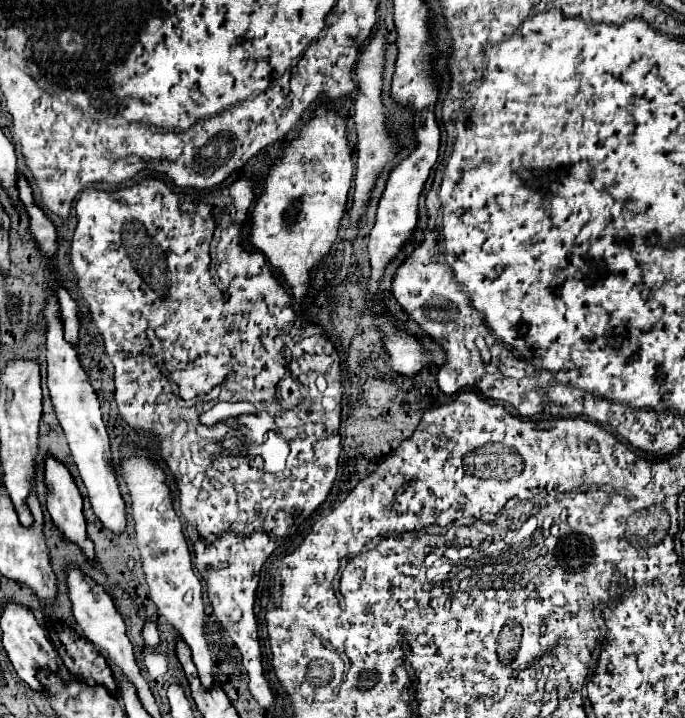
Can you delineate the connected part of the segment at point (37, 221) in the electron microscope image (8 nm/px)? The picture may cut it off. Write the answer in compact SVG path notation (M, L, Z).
M19 177L19 193L21 193L21 201L31 217L31 235L35 237L39 249L43 253L47 253L49 257L57 251L57 235L55 235L55 227L53 223L45 217L45 213L33 203L33 193L31 193L31 187L27 183L25 177Z

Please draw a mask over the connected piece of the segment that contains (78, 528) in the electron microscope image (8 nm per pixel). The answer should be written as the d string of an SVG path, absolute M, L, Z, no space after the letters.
M45 457L45 485L47 485L47 511L53 517L55 527L73 543L77 543L87 559L93 559L93 543L85 533L83 499L69 473L69 469L53 459Z

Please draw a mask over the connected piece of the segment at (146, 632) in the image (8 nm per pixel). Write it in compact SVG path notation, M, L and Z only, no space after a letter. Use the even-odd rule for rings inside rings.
M147 623L145 629L143 629L143 639L145 639L145 645L147 647L155 647L159 643L159 633L157 633L157 627L155 623Z

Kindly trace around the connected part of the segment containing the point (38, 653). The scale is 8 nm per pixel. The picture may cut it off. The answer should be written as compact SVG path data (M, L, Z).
M5 603L3 605L3 613L1 613L1 629L3 629L3 647L7 651L7 657L11 661L11 665L15 667L15 671L19 673L19 677L33 689L43 691L41 683L37 681L35 673L37 669L49 669L49 671L59 671L57 665L57 651L53 647L53 643L47 639L45 629L37 623L37 619L33 617L31 609L19 603Z

